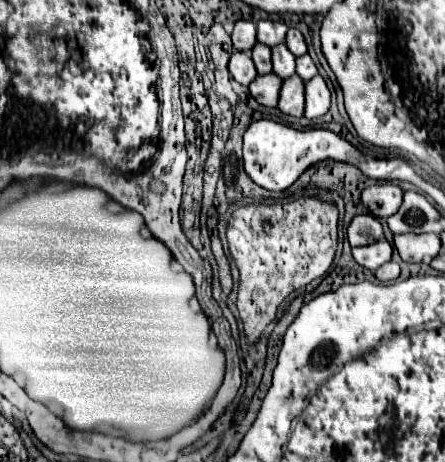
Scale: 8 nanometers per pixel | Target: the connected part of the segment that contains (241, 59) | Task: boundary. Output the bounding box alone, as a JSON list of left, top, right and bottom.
[229,51,257,85]

